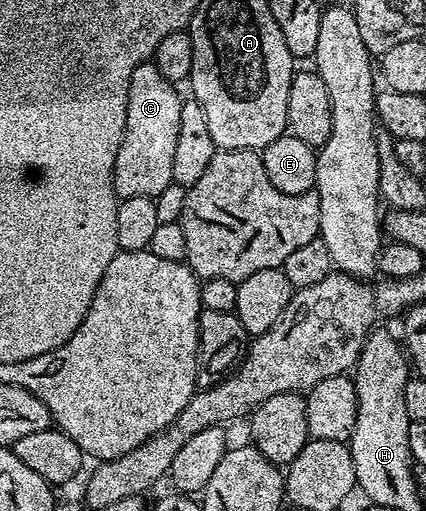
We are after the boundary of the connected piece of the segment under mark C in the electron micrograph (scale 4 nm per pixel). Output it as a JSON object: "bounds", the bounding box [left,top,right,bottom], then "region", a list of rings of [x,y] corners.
{"bounds":[113,60,183,200],"region":[[[151,60],[131,72],[125,131],[113,169],[113,187],[118,199],[143,196],[156,200],[163,188],[174,185],[171,167],[175,160],[175,143],[179,141],[179,112],[183,101],[177,90]]]}

